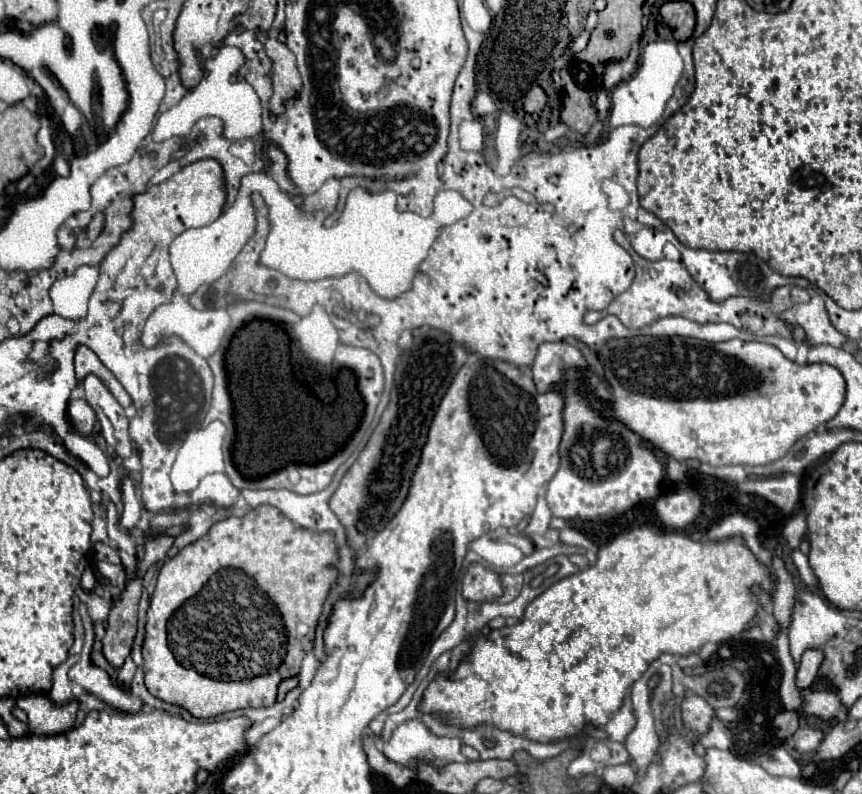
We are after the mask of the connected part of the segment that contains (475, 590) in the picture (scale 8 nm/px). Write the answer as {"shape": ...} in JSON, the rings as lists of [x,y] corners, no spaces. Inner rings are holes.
{"shape":[[[479,563],[469,565],[463,577],[463,597],[467,601],[475,601],[475,603],[497,601],[501,595],[503,595],[503,589],[497,573],[485,569]]]}

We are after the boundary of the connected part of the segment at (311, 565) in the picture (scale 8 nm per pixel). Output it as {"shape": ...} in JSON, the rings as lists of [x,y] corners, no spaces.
{"shape":[[[257,507],[251,509],[243,517],[227,517],[219,523],[213,525],[213,531],[197,539],[195,543],[187,545],[183,551],[179,551],[171,561],[167,561],[157,579],[155,593],[151,597],[151,607],[147,613],[147,639],[143,643],[143,671],[145,671],[145,681],[147,689],[153,697],[163,699],[167,703],[175,703],[185,707],[191,715],[199,719],[211,719],[235,709],[245,709],[245,707],[267,707],[277,701],[277,685],[287,679],[295,677],[299,673],[303,657],[313,651],[313,641],[315,641],[315,627],[319,623],[323,603],[331,593],[331,587],[335,585],[339,571],[337,571],[337,545],[335,537],[331,531],[325,533],[315,533],[309,529],[301,529],[293,525],[279,509],[275,507]]]}

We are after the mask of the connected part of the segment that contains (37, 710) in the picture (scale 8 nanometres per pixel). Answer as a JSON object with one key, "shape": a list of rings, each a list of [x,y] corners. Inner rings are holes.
{"shape":[[[29,695],[29,697],[17,699],[17,707],[23,709],[29,717],[29,723],[27,723],[29,733],[57,735],[73,727],[75,715],[79,709],[79,701],[73,699],[59,707],[47,695]]]}

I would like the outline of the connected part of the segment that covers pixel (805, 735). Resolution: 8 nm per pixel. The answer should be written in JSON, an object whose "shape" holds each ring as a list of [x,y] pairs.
{"shape":[[[799,727],[793,735],[793,741],[795,741],[795,751],[799,753],[813,753],[821,741],[823,741],[823,731],[821,729],[815,729],[815,727]]]}

